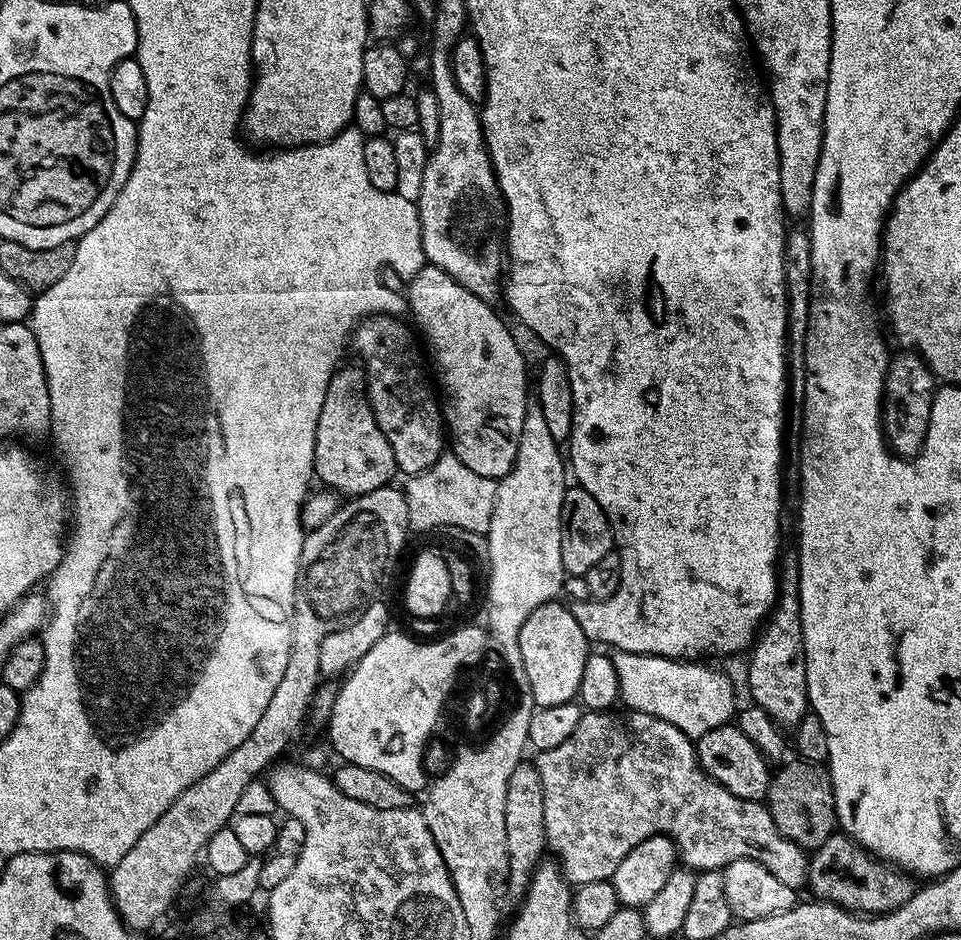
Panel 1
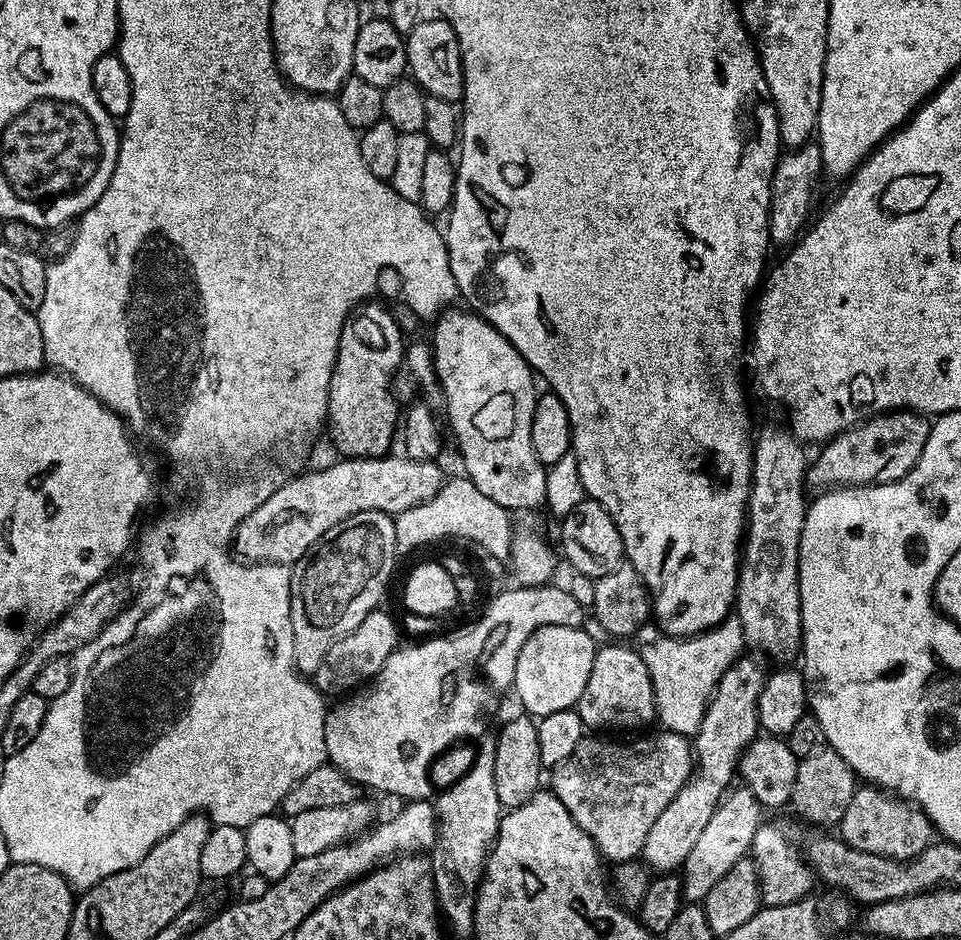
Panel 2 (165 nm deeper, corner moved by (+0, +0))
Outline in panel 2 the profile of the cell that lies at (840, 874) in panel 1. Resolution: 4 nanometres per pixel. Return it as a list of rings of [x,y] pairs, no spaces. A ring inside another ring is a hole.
[[[875,786],[857,787],[850,798],[850,806],[846,806],[846,814],[840,819],[838,836],[854,850],[878,854],[890,860],[916,860],[922,850],[934,843],[934,829],[924,811]]]

